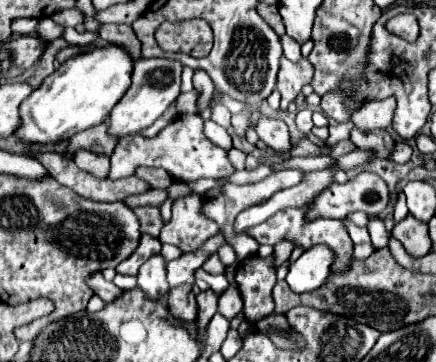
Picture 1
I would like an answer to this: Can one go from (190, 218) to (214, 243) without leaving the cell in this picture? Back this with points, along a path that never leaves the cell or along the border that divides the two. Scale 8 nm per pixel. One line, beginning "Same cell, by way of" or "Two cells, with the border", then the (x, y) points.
Two cells, with the border (183, 254), (195, 252), (198, 248), (200, 248), (200, 246), (204, 245), (204, 242), (206, 240), (209, 240), (212, 236), (215, 236), (219, 231)

